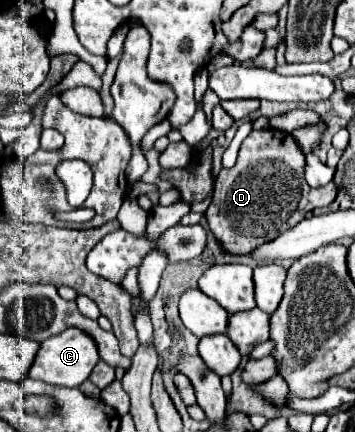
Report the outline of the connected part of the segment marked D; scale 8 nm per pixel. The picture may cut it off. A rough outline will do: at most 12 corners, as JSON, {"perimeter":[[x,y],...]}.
{"perimeter":[[254,130],[220,170],[206,210],[230,254],[272,242],[334,182],[310,188],[304,152]]}

